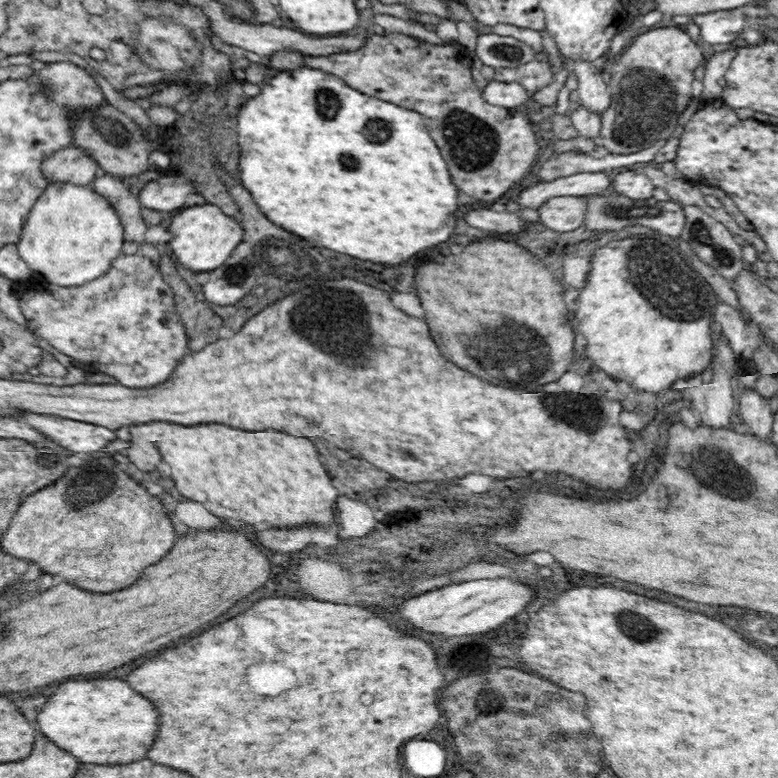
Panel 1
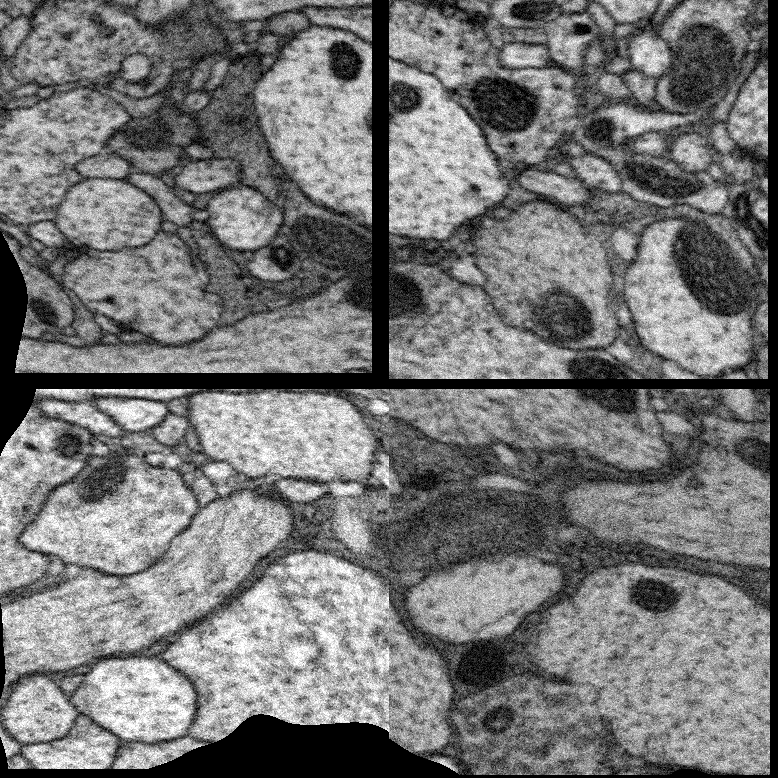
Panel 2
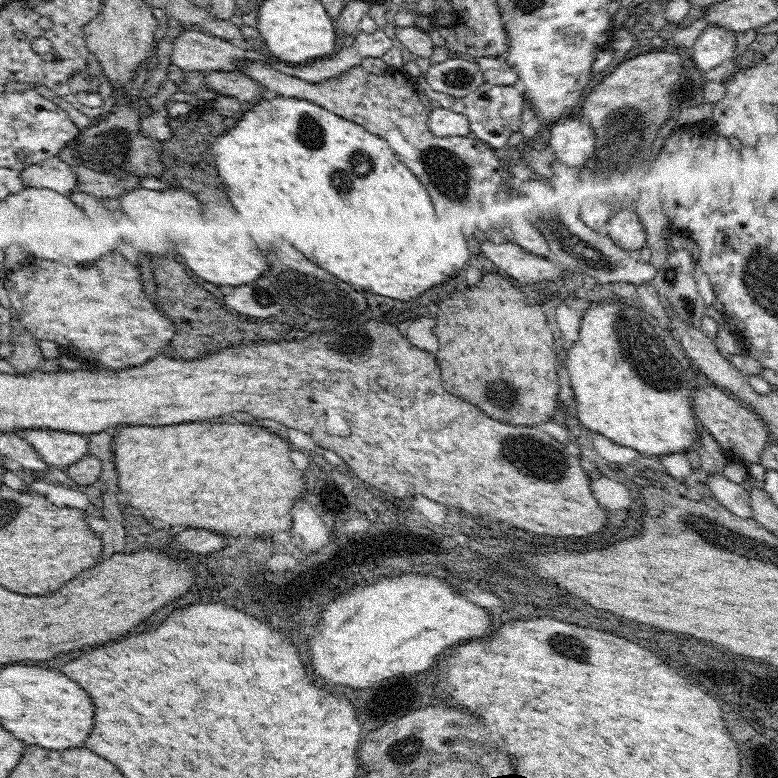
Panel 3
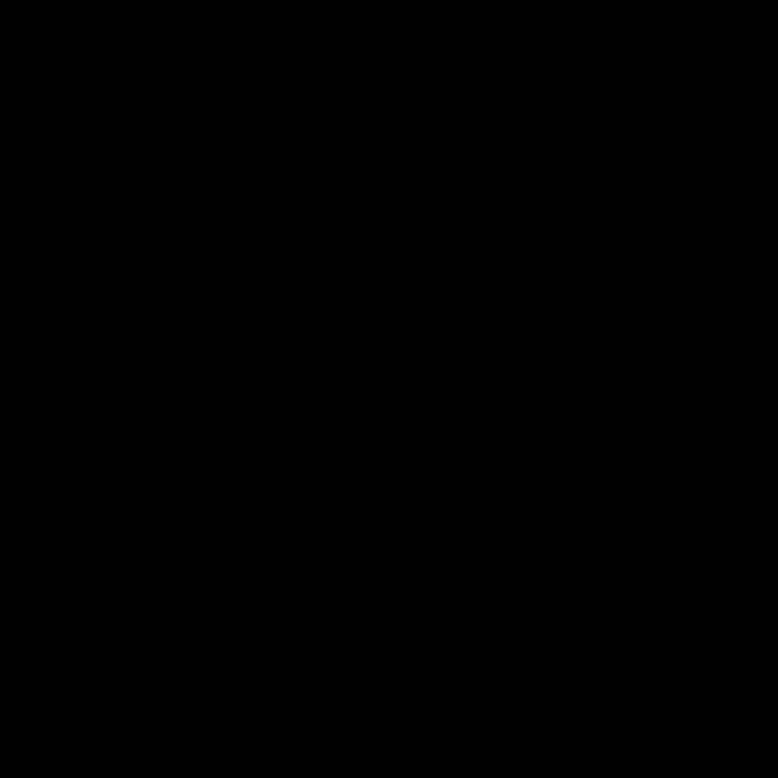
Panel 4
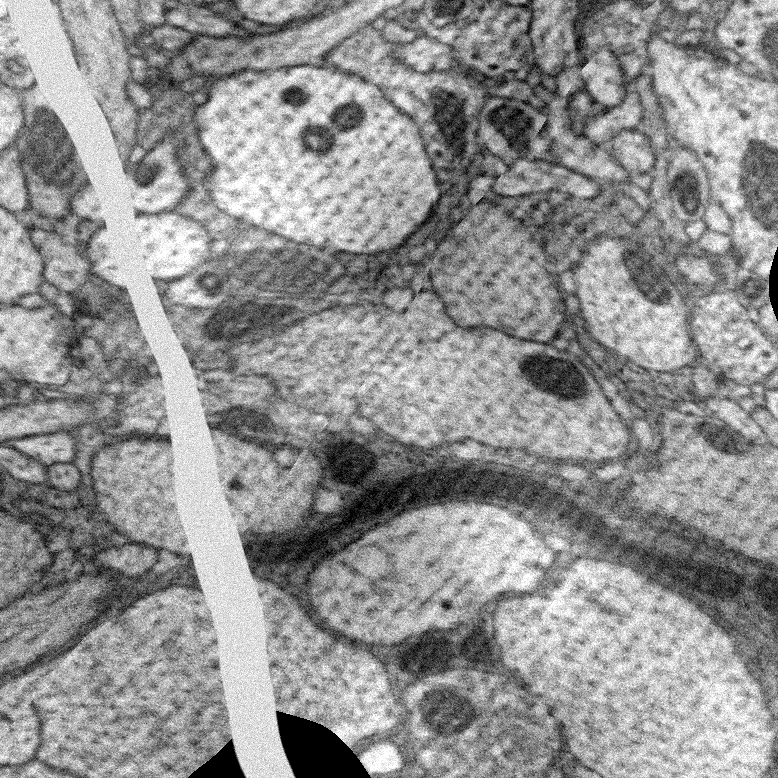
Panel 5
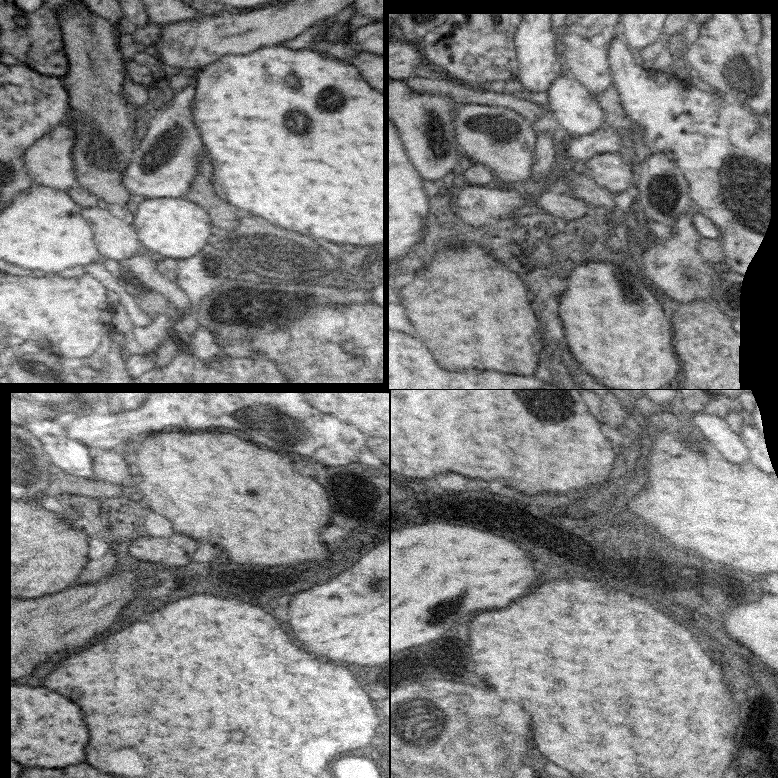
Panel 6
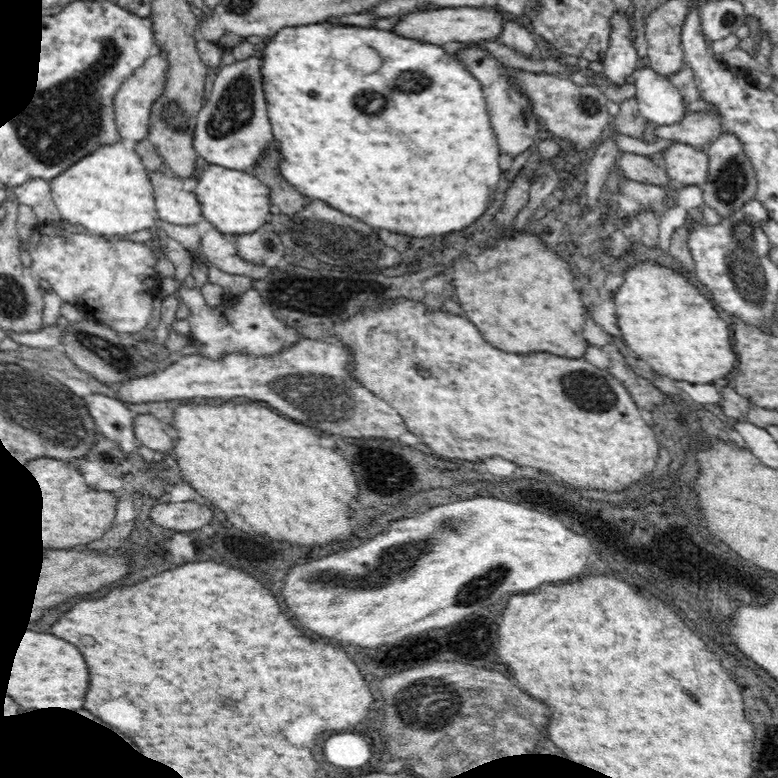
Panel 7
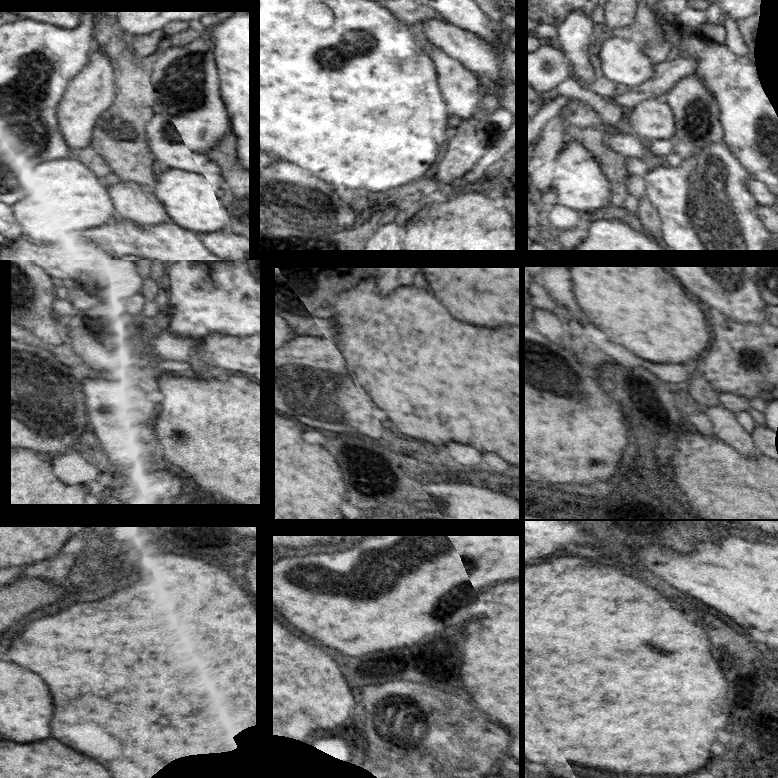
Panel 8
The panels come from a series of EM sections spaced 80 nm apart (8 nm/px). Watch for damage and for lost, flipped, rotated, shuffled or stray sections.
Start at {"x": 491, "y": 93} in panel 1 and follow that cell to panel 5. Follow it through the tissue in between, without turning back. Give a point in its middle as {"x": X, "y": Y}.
{"x": 427, "y": 55}

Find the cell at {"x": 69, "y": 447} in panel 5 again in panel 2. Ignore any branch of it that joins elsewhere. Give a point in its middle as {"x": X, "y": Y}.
{"x": 136, "y": 416}

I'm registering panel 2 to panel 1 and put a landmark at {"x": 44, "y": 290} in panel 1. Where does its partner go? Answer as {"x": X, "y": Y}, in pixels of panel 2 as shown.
{"x": 82, "y": 253}

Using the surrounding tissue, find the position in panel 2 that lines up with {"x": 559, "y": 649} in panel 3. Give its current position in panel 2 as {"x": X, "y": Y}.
{"x": 640, "y": 597}

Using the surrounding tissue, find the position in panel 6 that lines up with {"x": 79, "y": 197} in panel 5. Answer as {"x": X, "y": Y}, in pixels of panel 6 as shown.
{"x": 124, "y": 175}

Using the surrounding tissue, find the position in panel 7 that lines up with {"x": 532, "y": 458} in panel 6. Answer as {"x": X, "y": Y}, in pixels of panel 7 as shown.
{"x": 576, "y": 444}

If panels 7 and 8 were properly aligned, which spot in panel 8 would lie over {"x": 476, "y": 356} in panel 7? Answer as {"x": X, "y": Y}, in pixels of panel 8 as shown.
{"x": 433, "y": 323}

